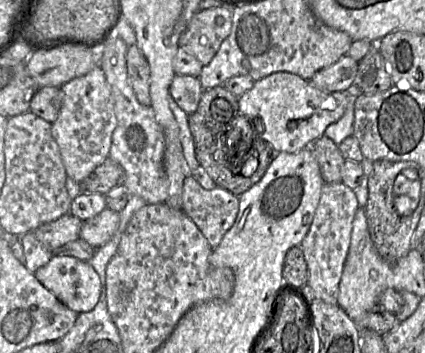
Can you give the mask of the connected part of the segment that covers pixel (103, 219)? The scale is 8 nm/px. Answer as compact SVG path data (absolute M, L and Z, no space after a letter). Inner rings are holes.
M106 207L98 215L82 222L79 238L94 248L99 248L113 237L118 229L119 222L119 212Z

